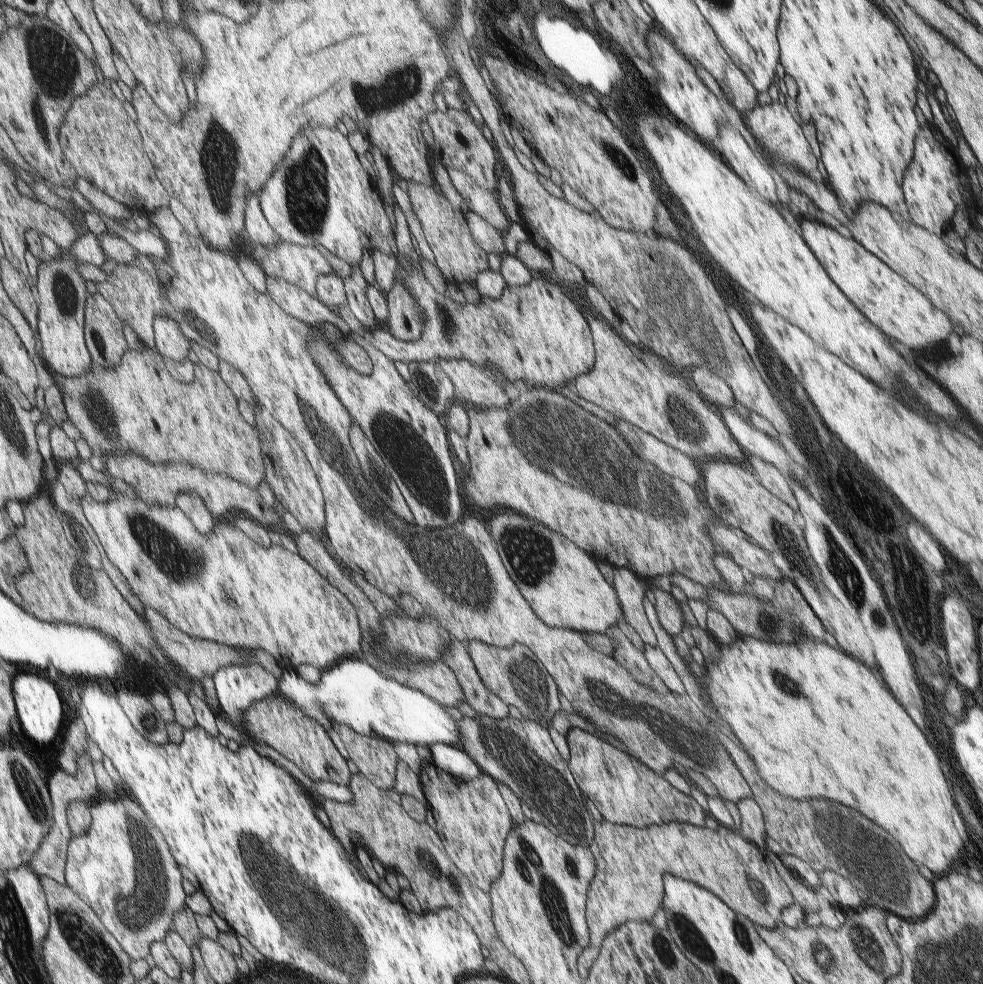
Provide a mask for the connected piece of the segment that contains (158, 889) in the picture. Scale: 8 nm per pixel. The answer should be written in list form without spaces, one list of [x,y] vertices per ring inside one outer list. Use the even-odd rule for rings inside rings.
[[[129,794],[127,799],[113,795],[104,797],[99,803],[92,805],[93,823],[88,831],[77,830],[84,836],[76,836],[70,844],[68,858],[68,885],[70,885],[92,907],[103,921],[103,928],[110,929],[118,937],[120,944],[134,960],[146,960],[154,963],[152,944],[167,940],[174,928],[175,917],[186,908],[186,890],[184,890],[184,874],[180,870],[180,862],[171,850],[171,846],[162,830],[156,830],[156,824],[148,816],[146,810]]]

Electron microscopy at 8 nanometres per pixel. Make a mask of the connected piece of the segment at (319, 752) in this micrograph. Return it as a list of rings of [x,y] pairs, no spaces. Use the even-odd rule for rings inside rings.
[[[277,692],[266,698],[258,700],[250,710],[244,714],[244,722],[248,730],[252,732],[253,738],[265,747],[266,750],[276,750],[284,754],[298,764],[312,780],[316,782],[330,781],[348,785],[350,780],[350,770],[346,764],[346,758],[334,744],[332,736],[328,734],[328,729],[324,728],[320,722],[310,718],[304,710],[296,706],[294,700],[282,698]]]

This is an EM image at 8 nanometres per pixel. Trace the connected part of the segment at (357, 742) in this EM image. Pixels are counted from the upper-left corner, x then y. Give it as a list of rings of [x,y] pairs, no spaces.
[[[334,720],[334,730],[345,744],[356,770],[380,790],[392,790],[399,757],[391,742],[362,736],[338,720]]]

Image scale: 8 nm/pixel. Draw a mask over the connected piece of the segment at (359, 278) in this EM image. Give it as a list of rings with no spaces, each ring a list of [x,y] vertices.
[[[352,266],[352,274],[346,278],[345,284],[348,307],[361,324],[369,329],[378,320],[368,302],[368,298],[366,298],[365,290],[368,284],[358,266]]]

